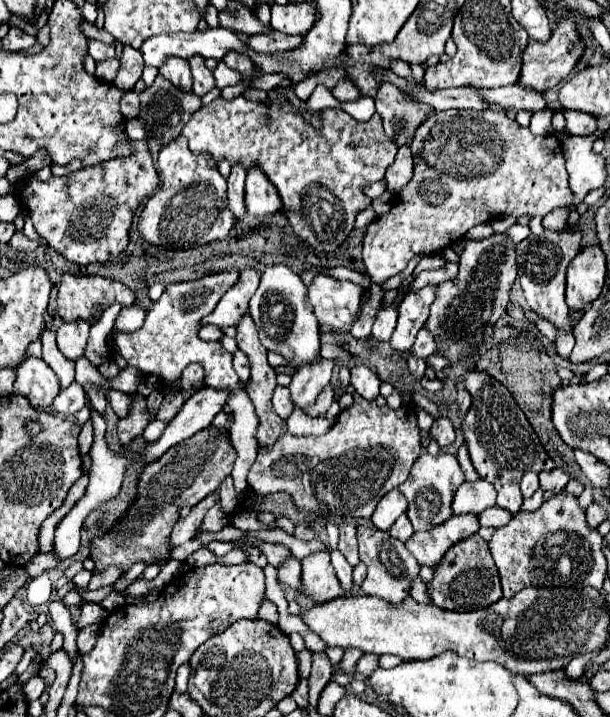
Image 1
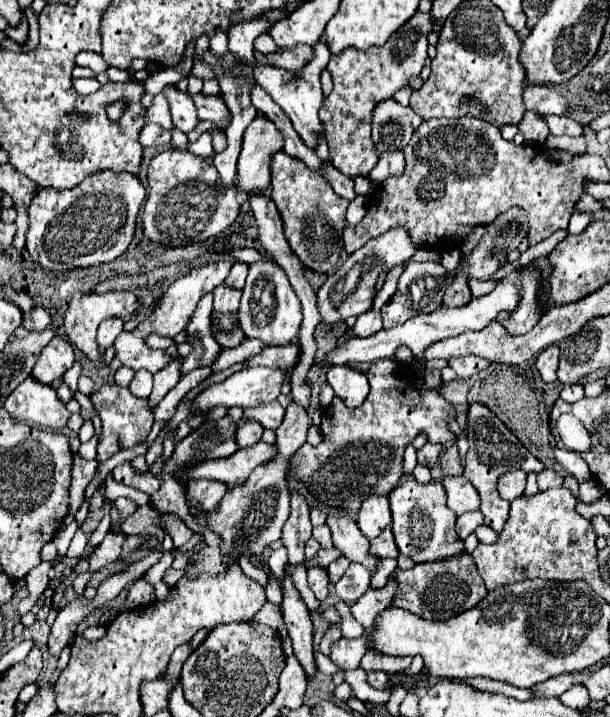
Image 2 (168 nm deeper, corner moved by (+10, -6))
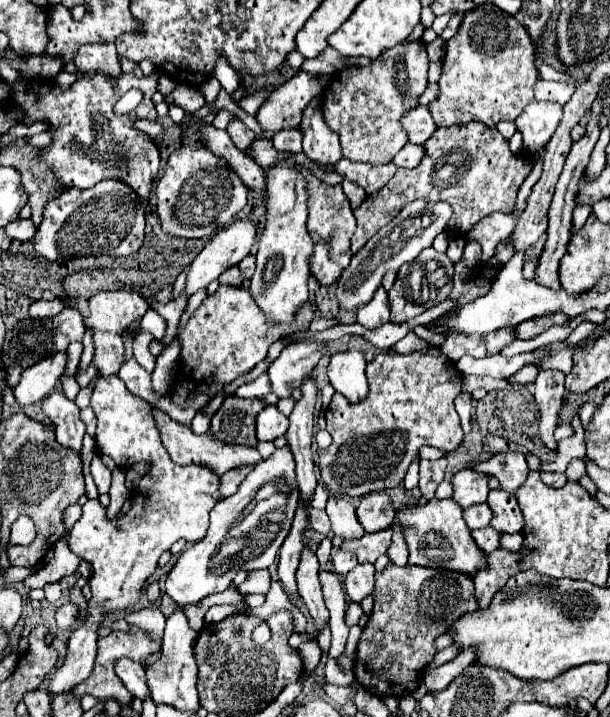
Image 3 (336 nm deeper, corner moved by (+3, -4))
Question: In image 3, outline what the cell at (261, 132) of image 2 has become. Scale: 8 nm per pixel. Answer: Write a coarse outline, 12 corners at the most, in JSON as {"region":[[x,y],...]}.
{"region":[[303,71],[279,85],[255,115],[261,139],[297,129],[321,91]]}

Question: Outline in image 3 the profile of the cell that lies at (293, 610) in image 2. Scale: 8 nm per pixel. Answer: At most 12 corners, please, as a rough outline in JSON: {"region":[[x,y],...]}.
{"region":[[303,503],[279,551],[279,579],[291,599],[295,589],[295,571],[303,551],[307,509]]}

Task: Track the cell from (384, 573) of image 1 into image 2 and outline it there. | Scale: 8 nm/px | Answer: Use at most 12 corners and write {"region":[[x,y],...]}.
{"region":[[330,513],[332,543],[354,563],[374,573],[378,557],[368,555],[370,541],[356,519]]}

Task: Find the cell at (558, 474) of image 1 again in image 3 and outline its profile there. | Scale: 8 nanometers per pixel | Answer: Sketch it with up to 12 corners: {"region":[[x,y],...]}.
{"region":[[541,471],[541,481],[549,487],[567,483],[563,473]]}

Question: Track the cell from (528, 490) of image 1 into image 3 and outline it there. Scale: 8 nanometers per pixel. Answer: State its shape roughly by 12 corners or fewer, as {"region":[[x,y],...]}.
{"region":[[497,453],[472,469],[515,493],[529,473],[525,455]]}

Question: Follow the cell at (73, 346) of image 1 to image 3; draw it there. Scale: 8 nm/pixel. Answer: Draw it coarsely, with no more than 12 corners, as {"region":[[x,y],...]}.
{"region":[[55,353],[21,373],[13,395],[19,405],[45,399],[67,365]]}

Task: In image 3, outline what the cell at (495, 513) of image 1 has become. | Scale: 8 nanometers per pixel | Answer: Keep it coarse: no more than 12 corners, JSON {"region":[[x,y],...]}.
{"region":[[503,533],[499,539],[507,551],[519,551],[523,543],[521,533]]}

